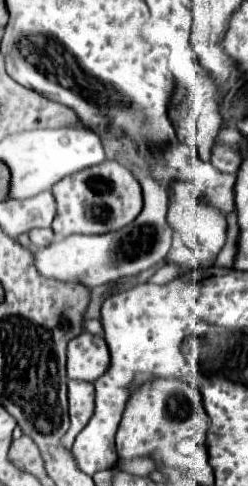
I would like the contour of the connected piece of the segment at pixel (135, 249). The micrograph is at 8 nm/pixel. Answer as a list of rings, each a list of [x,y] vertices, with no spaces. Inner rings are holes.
[[[131,166],[135,176],[141,182],[145,206],[141,214],[127,224],[125,228],[101,236],[67,236],[63,240],[55,240],[45,248],[35,248],[35,268],[45,278],[55,278],[61,282],[75,282],[83,284],[89,290],[95,286],[103,286],[107,282],[115,282],[125,276],[135,276],[141,270],[147,270],[159,262],[165,260],[165,256],[171,250],[173,230],[167,224],[167,206],[169,206],[169,192],[167,186],[153,180],[147,172],[143,172],[139,166]]]

